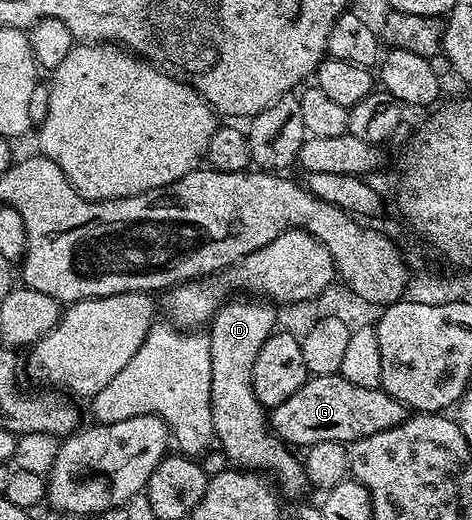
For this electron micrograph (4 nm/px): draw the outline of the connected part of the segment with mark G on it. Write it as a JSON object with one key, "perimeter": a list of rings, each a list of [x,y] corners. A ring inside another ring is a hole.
{"perimeter":[[[340,373],[328,376],[307,377],[300,387],[284,404],[269,411],[268,421],[271,431],[290,448],[305,448],[320,444],[324,440],[347,444],[396,428],[408,417],[408,408],[400,400],[379,388],[360,388]],[[299,446],[299,447],[298,447]]]}

